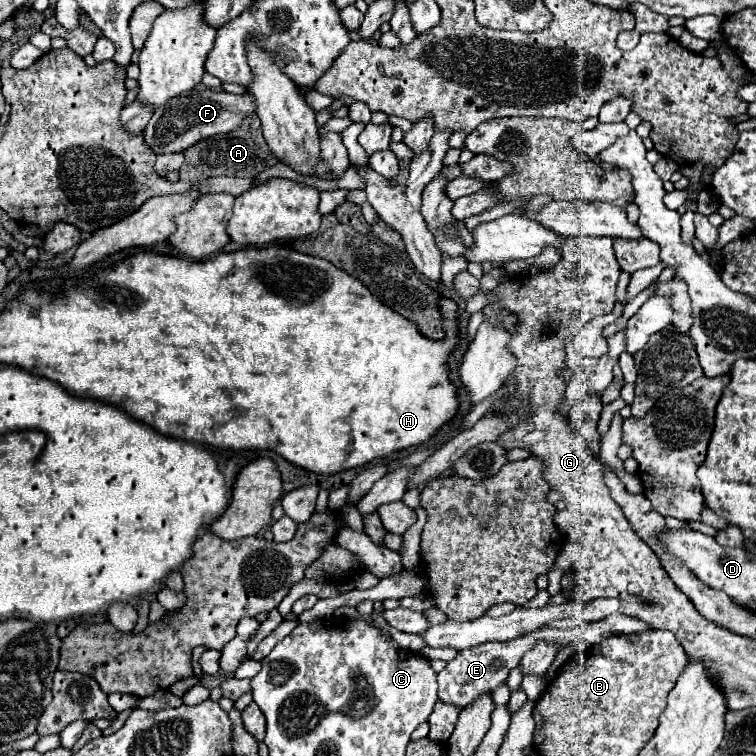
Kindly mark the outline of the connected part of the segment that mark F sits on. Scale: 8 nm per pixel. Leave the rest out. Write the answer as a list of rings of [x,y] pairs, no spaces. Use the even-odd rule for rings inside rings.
[[[194,88],[180,96],[170,98],[164,106],[160,106],[144,128],[146,144],[156,152],[182,152],[184,148],[222,132],[236,130],[248,116],[256,114],[256,100],[250,92],[246,94],[228,94],[210,88]]]

